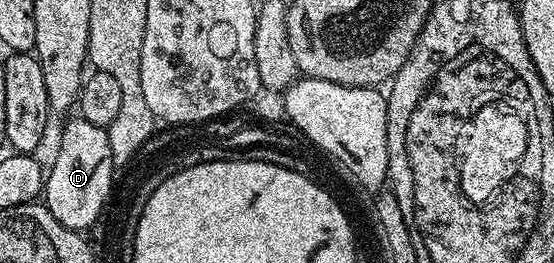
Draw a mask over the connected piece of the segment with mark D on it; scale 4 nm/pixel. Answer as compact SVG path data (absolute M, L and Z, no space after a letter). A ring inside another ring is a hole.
M82 120L74 121L64 128L55 163L46 171L45 205L65 228L87 232L100 221L99 213L111 194L111 177L117 174L117 168L109 152L106 129Z

